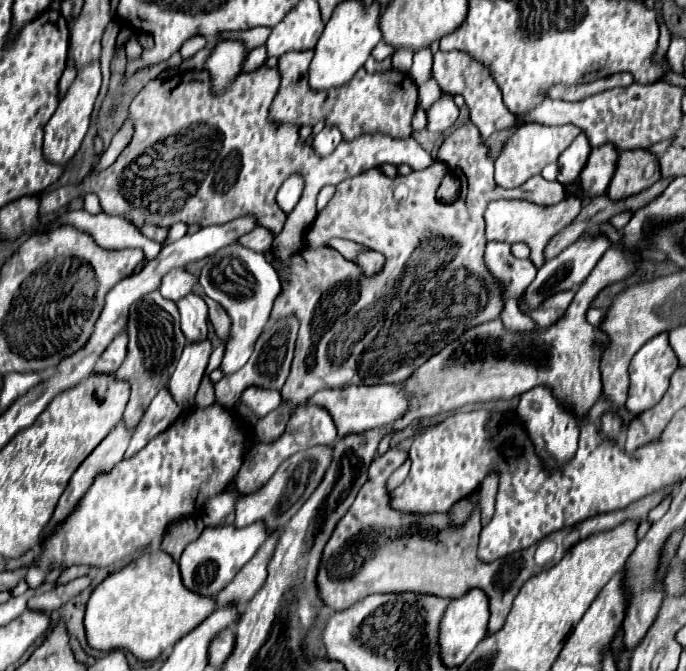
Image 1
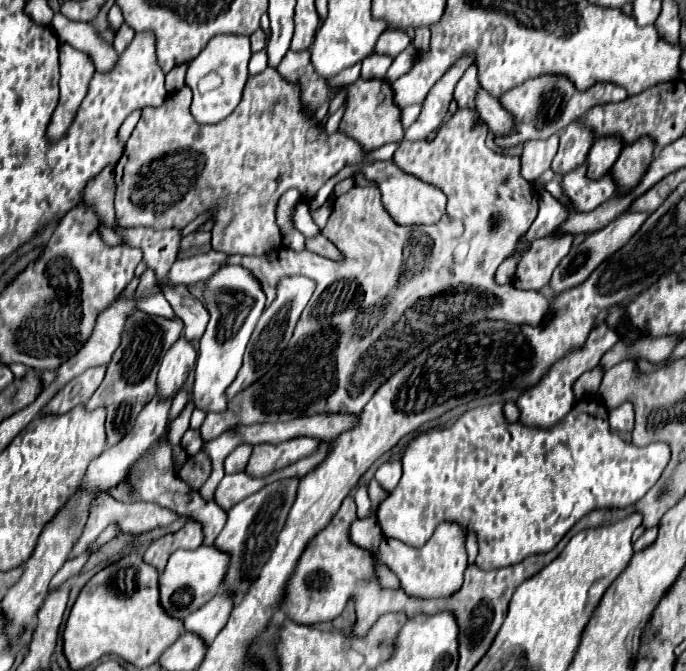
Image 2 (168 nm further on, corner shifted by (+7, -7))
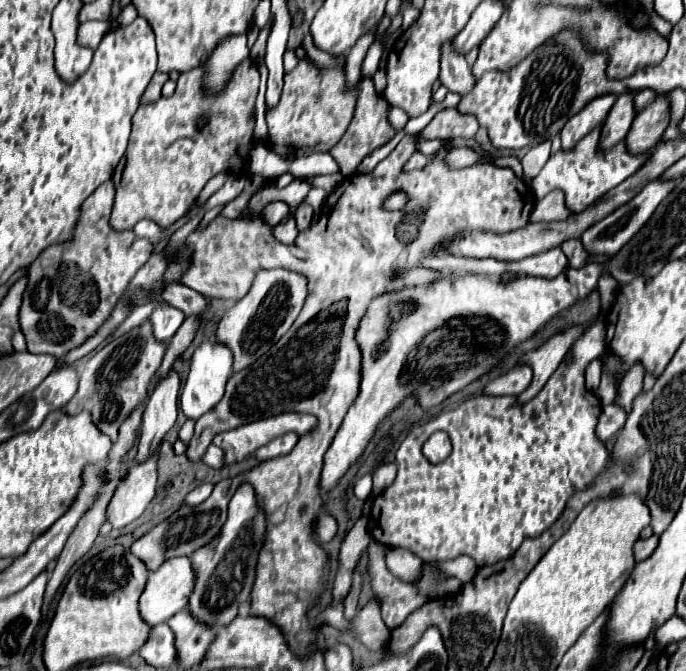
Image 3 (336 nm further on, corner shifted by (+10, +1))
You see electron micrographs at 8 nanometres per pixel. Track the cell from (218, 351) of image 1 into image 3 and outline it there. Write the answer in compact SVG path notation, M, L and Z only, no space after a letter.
M157 453L145 465L133 463L133 467L129 469L127 479L123 479L121 487L117 489L107 509L109 513L107 521L113 525L113 529L121 529L131 521L135 521L153 499L155 483L157 483L155 465L157 465Z

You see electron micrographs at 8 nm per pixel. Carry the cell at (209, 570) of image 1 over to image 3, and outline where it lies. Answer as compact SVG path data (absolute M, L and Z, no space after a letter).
M175 557L175 559L165 561L157 571L149 573L145 591L139 597L141 619L145 619L145 623L149 623L149 625L157 625L157 623L171 619L177 611L185 609L185 605L189 603L193 583L195 583L195 573L191 569L189 557Z

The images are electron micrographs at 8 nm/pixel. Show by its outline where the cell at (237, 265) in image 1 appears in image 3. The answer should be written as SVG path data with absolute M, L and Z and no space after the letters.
M209 337L207 341L203 341L197 347L197 351L191 359L191 371L187 375L187 381L183 383L183 391L181 391L181 399L179 399L181 411L185 413L185 417L199 419L203 413L211 411L221 401L221 397L225 393L225 383L231 375L231 367L233 367L231 351L225 345L217 343L215 339Z

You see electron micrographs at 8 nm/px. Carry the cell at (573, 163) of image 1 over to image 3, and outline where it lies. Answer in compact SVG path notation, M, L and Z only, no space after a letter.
M601 95L597 99L593 99L589 105L585 105L577 115L573 115L563 131L561 131L561 141L563 141L563 149L571 149L579 139L583 139L591 129L595 129L597 125L601 125L609 113L609 109L615 103L615 95Z

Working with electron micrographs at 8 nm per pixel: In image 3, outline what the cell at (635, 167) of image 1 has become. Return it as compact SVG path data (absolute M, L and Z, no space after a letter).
M653 99L653 103L649 103L649 107L645 107L645 111L641 111L641 115L635 117L629 135L625 139L627 149L631 153L651 151L661 141L667 125L669 125L669 103L665 103L665 99Z

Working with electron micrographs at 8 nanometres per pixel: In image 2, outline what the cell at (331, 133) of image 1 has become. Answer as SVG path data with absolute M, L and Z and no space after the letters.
M340 107L334 115L328 117L328 121L324 123L324 133L326 133L326 135L332 135L332 133L338 129L338 123L340 123L342 115L344 115L344 107Z

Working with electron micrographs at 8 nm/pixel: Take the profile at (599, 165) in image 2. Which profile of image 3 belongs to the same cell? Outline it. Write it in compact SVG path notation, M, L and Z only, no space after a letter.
M621 93L611 107L605 125L603 125L603 135L601 135L601 147L609 149L623 141L627 137L627 131L635 119L637 111L633 111L633 95L631 93Z

